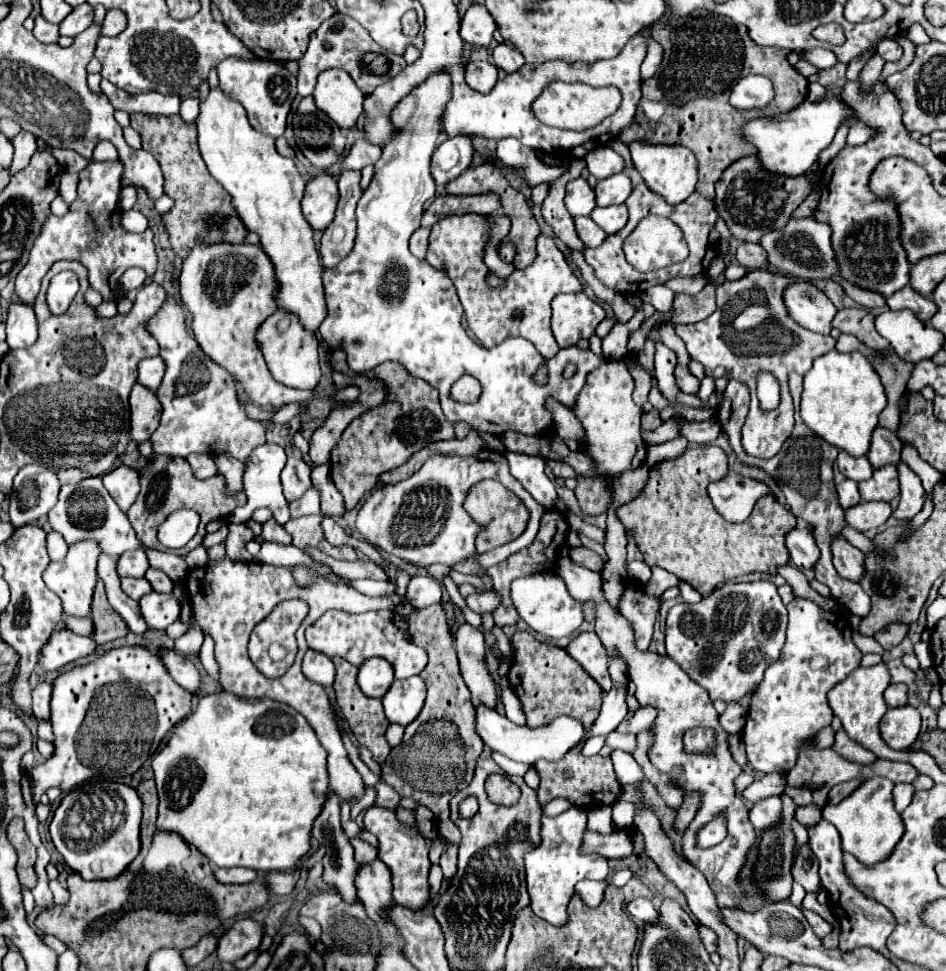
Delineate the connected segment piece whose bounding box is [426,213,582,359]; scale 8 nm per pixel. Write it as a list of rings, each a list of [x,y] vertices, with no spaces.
[[[476,213],[440,219],[432,227],[426,261],[432,267],[440,267],[448,273],[464,307],[468,329],[484,347],[494,347],[506,337],[524,337],[536,345],[536,349],[545,359],[549,359],[554,356],[554,351],[560,349],[550,331],[550,301],[558,293],[580,293],[582,283],[576,279],[574,271],[570,269],[564,253],[556,247],[554,239],[540,233],[536,239],[538,255],[534,263],[526,269],[516,269],[510,277],[506,277],[502,287],[492,289],[486,281],[488,267],[484,263],[486,245],[492,235],[490,219],[492,215]]]

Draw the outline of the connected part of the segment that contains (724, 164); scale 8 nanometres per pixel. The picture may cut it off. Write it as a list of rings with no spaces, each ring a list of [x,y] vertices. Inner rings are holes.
[[[670,11],[652,27],[652,37],[664,47],[660,69],[654,77],[642,81],[642,101],[634,115],[634,121],[624,127],[618,137],[628,143],[644,139],[648,143],[676,143],[694,151],[698,157],[698,183],[695,190],[706,197],[715,197],[718,177],[736,159],[756,153],[756,147],[742,137],[742,129],[748,121],[760,117],[774,117],[784,111],[792,111],[806,99],[806,77],[800,75],[788,61],[786,49],[756,47],[744,25],[736,25],[728,17],[710,15],[686,15],[672,17]],[[750,73],[770,77],[776,89],[774,101],[768,109],[738,111],[728,103],[730,85]],[[644,101],[660,101],[662,113],[648,113]]]

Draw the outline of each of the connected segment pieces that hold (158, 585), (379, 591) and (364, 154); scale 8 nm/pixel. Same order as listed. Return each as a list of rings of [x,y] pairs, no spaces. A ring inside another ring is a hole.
[[[148,569],[146,571],[146,579],[150,581],[150,585],[152,585],[152,589],[154,591],[160,591],[160,593],[172,593],[172,587],[174,587],[174,583],[172,583],[172,579],[164,573],[164,571],[158,571],[158,569]]]
[[[356,579],[350,581],[350,585],[368,597],[384,597],[384,595],[394,595],[396,585],[392,581],[372,581],[372,579]]]
[[[358,139],[348,157],[342,163],[342,169],[364,169],[366,165],[372,165],[378,161],[382,149],[378,145],[372,145],[368,139]]]

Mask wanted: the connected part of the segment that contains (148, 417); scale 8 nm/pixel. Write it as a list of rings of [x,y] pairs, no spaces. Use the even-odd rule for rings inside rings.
[[[134,385],[130,393],[130,439],[136,443],[148,441],[160,421],[160,403],[150,389]]]

